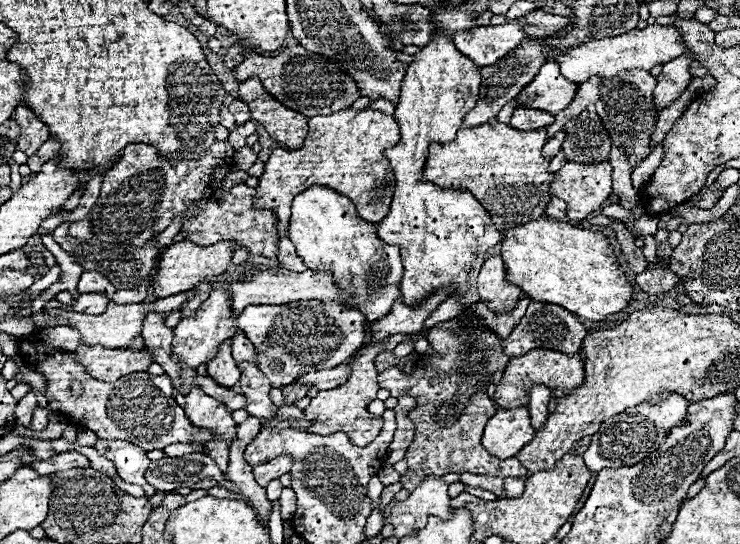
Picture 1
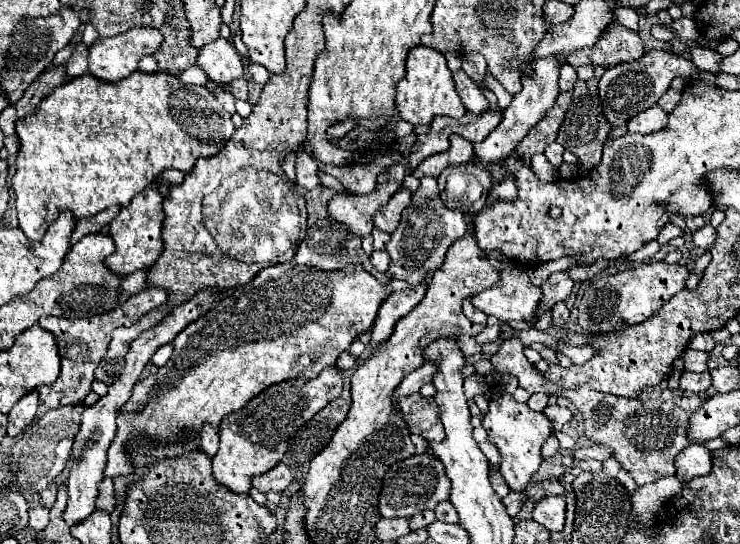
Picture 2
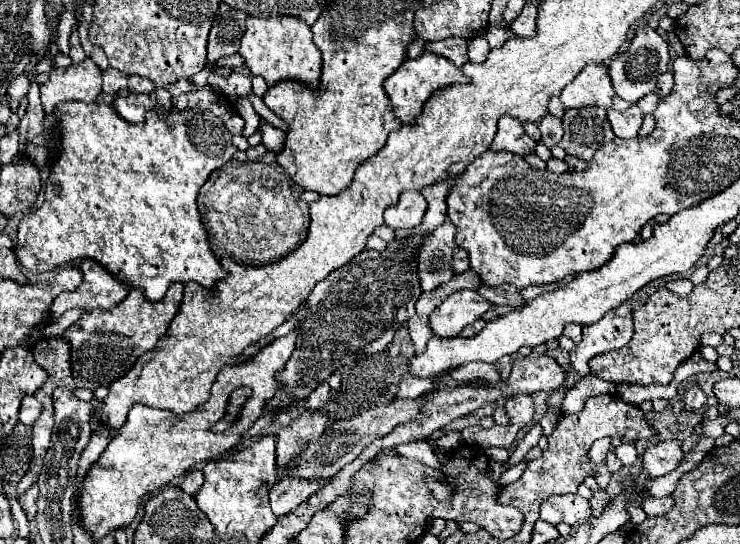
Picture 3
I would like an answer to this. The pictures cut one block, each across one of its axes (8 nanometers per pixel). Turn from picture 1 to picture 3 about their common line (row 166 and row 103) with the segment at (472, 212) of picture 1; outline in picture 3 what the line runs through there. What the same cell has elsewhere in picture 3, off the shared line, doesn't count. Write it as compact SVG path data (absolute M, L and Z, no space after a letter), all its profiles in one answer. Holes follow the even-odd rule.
M424 52L420 58L414 60L404 60L402 66L384 80L384 90L392 100L394 112L396 116L404 122L404 124L414 124L416 116L422 112L424 102L432 96L432 92L444 88L444 86L452 86L452 84L468 84L470 78L454 66L454 62L450 62L448 58L440 58L438 54L430 54Z

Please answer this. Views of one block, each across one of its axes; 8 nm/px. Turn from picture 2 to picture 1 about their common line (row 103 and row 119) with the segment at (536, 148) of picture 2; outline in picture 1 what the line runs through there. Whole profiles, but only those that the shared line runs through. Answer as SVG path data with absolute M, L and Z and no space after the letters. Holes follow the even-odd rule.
M594 76L594 78L590 78L590 80L586 80L586 82L580 84L578 94L576 94L576 98L568 104L568 108L562 110L562 112L558 112L558 114L554 116L556 120L554 120L550 126L546 126L550 138L552 138L558 130L562 130L564 124L566 124L570 118L574 118L574 114L580 114L582 110L586 110L588 104L596 104L596 102L598 102L600 84L602 84L602 76Z

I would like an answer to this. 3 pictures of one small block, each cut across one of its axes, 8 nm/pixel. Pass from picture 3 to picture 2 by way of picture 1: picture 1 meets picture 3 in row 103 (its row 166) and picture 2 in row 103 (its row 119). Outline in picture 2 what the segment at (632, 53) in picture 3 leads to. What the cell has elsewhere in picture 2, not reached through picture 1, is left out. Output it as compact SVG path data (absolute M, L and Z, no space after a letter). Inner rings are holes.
M646 52L640 60L628 62L628 64L616 64L606 68L606 72L600 78L600 102L602 102L602 114L606 114L606 120L610 120L610 126L626 126L626 122L634 116L640 114L642 110L654 106L660 96L670 88L670 82L676 76L682 76L686 80L692 80L692 74L696 80L702 80L706 84L716 86L716 74L700 70L690 58L674 52Z

